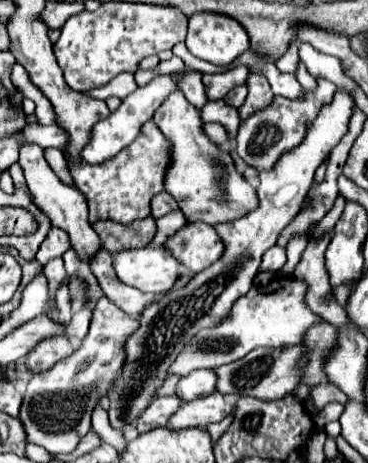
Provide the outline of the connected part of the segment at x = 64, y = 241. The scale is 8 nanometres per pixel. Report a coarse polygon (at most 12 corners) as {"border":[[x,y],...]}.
{"border":[[53,226],[37,252],[47,264],[69,250],[69,236]]}

